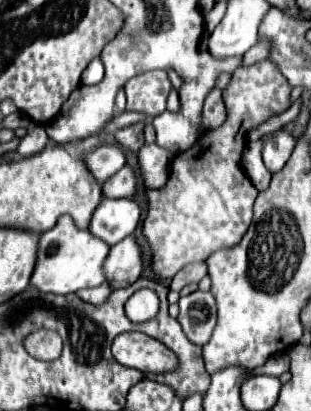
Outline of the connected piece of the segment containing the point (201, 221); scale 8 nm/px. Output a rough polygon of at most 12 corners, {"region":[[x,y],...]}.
{"region":[[268,61],[234,71],[228,119],[148,189],[152,269],[234,247],[258,189],[240,157],[290,107]]}

